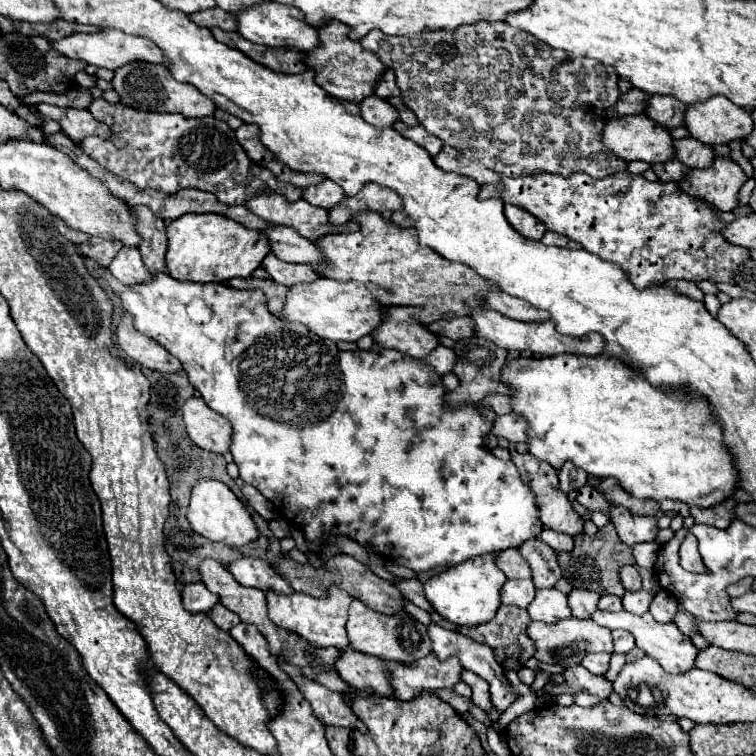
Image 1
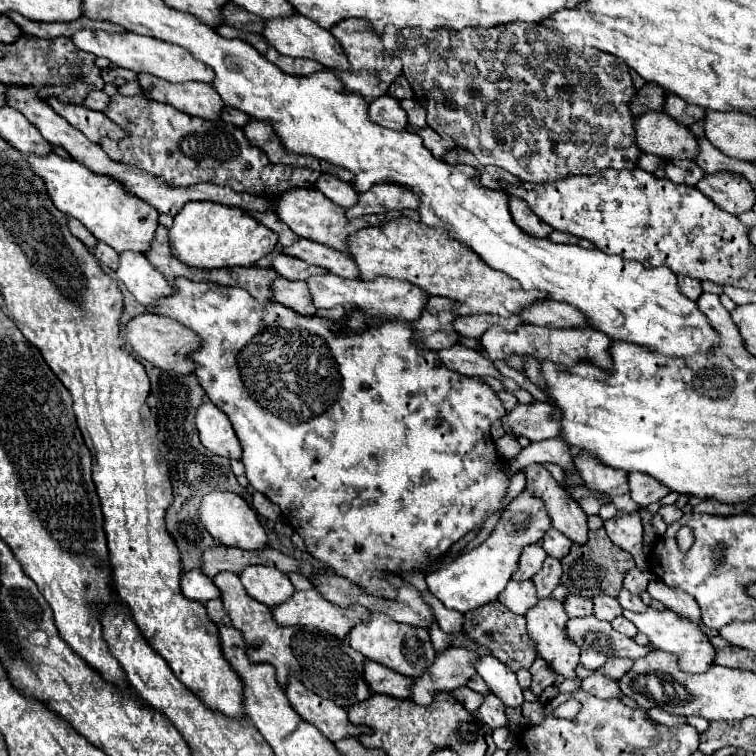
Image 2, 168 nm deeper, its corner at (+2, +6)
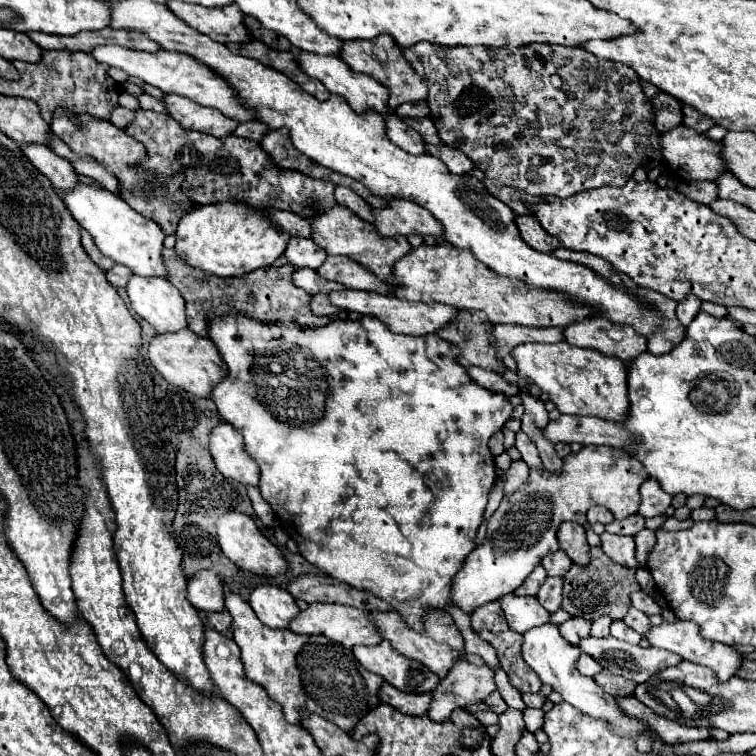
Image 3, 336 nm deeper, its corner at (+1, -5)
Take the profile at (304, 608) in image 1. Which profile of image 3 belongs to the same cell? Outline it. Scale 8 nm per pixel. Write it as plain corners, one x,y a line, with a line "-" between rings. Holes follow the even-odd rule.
312,603
306,611
300,611
298,617
292,619
290,631
298,635
324,635
334,643
340,643
344,647
354,647
354,645
378,645
382,641
382,635
376,629
376,623
368,611
348,607
348,605
338,605
338,603

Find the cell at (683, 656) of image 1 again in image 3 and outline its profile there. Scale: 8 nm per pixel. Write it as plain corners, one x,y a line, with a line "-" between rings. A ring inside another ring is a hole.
674,621
674,623
662,623
660,627
652,627
650,633
646,635
646,639
650,641
650,645
672,651
672,653
680,655
684,661
692,661
692,663
706,665
706,667
714,669
716,675
718,675
718,681
726,681
726,679
734,677
738,667
742,665
742,655
734,647
702,639
702,635
698,631
698,625
690,623
690,621

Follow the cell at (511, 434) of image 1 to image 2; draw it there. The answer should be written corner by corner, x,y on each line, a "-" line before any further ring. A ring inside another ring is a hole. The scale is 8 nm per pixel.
547,402
517,404
511,412
507,412
507,426
517,436
525,436
531,442
539,442
559,436
559,414

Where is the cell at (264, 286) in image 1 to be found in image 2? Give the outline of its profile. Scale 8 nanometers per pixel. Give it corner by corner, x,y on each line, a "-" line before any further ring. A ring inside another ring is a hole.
275,278
271,284
271,290
273,290
275,302
281,302
283,306
293,308
299,314
307,314
307,316
315,314
305,282
291,282
285,278

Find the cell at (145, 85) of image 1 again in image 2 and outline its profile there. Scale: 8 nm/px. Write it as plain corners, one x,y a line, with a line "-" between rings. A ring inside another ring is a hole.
139,72
137,82
141,86
141,94
149,100
169,104
189,116
199,116
203,120
217,120
223,108
223,102
217,92
213,92
211,84
205,82
167,82
159,80
153,74

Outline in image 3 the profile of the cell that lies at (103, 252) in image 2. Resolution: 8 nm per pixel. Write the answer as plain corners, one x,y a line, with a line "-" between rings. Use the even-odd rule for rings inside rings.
114,265
110,271
106,271
106,279
108,279
114,287
126,287
130,275
132,275
132,271
130,271
126,265

